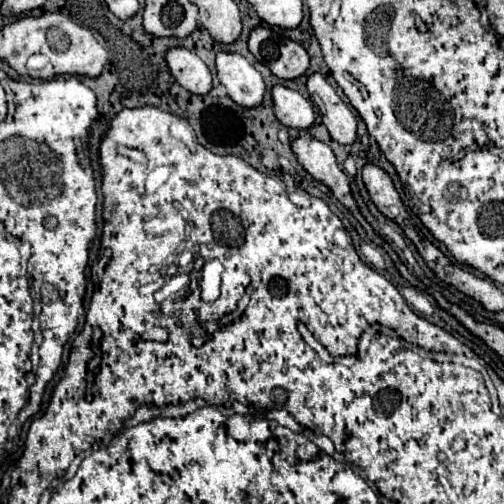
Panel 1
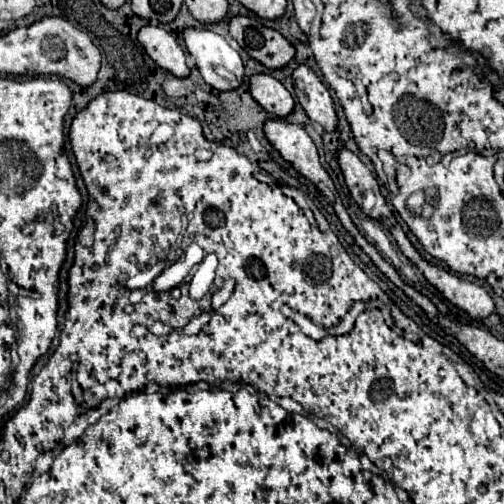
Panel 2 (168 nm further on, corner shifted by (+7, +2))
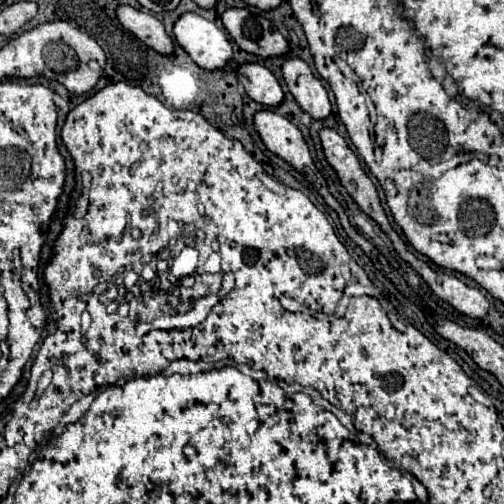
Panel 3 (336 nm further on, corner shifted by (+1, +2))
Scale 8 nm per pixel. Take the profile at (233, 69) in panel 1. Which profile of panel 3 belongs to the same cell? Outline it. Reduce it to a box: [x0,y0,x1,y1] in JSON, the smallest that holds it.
[175,12,233,70]

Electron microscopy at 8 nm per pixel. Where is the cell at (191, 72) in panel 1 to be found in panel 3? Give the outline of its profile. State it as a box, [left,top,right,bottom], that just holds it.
[117,6,175,56]

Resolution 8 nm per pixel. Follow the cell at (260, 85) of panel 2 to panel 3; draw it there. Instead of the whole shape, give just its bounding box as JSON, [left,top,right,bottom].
[237,64,285,108]

